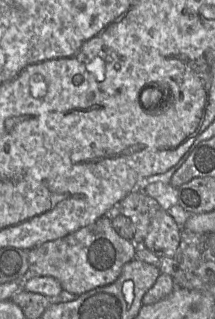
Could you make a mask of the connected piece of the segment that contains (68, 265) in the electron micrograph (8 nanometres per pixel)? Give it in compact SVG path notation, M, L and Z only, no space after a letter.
M105 215L73 233L29 250L29 270L24 281L34 276L54 277L63 290L78 297L116 281L124 265L135 258L136 251L137 245L133 241L122 238L114 230L111 216Z

